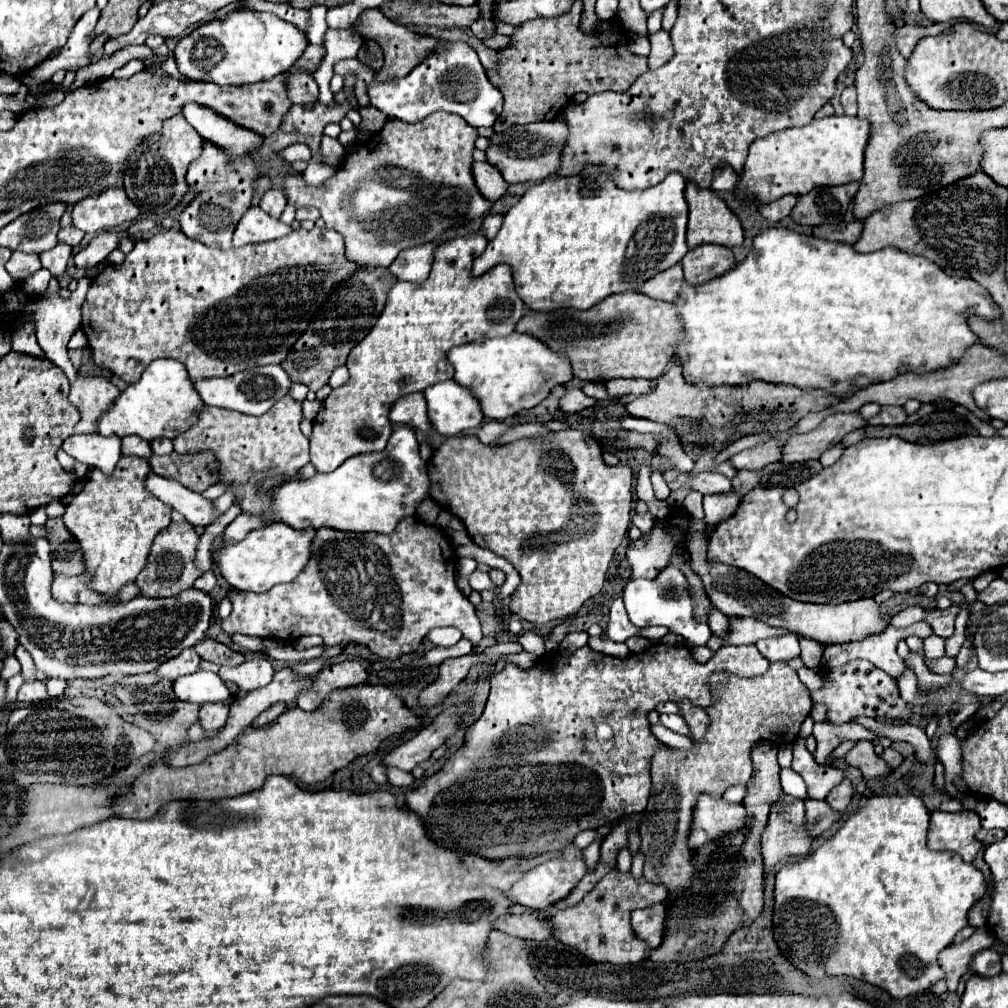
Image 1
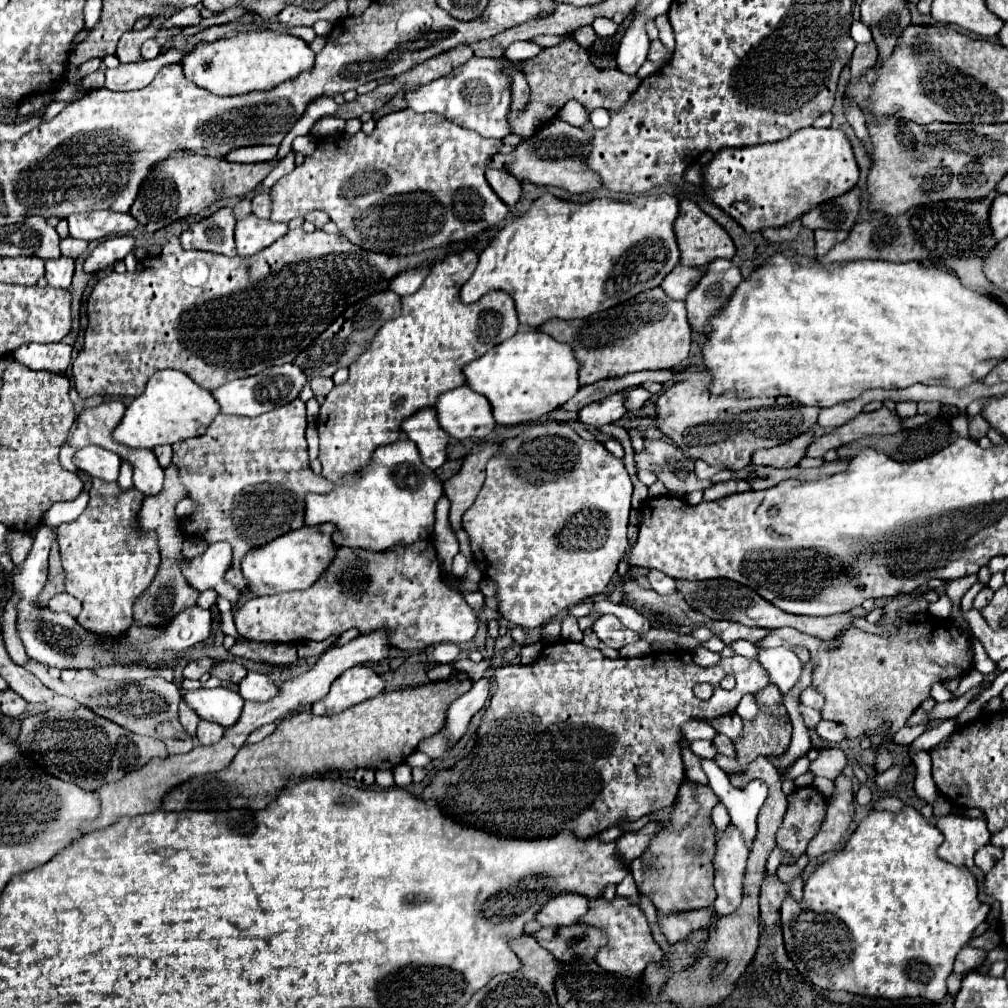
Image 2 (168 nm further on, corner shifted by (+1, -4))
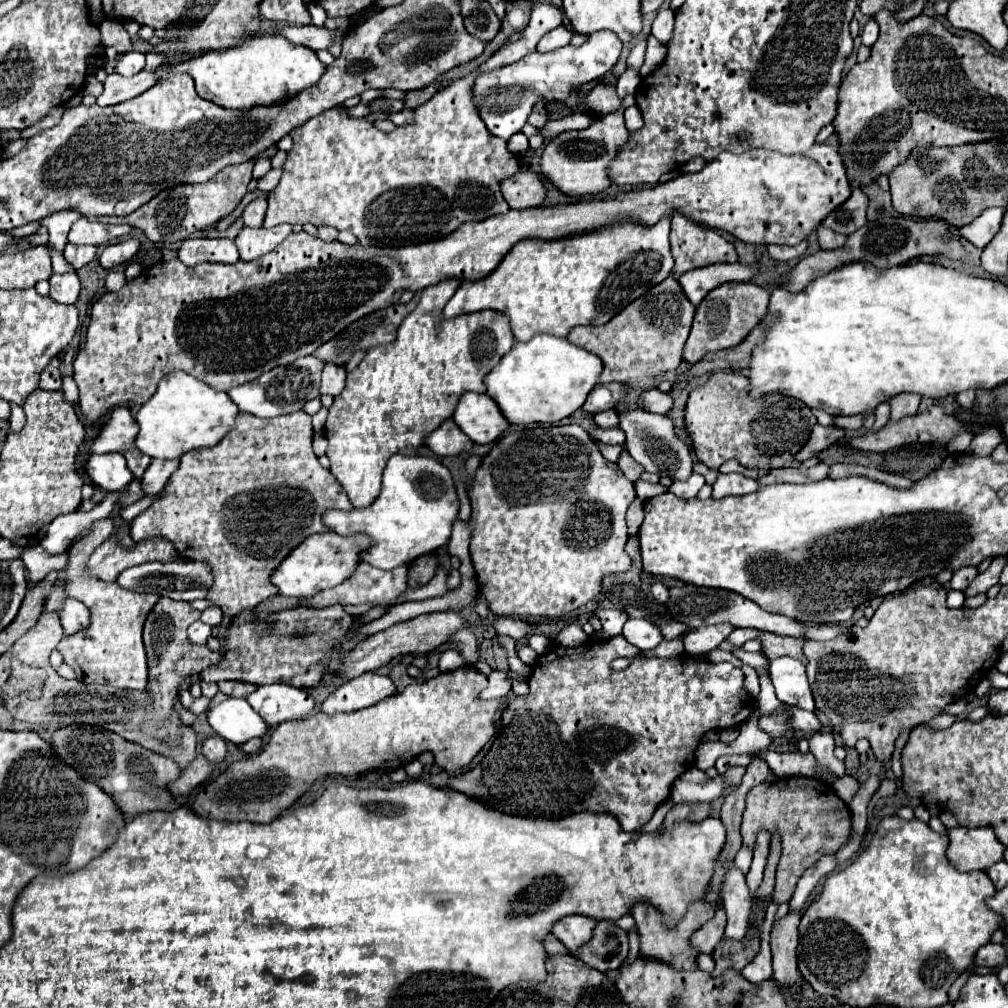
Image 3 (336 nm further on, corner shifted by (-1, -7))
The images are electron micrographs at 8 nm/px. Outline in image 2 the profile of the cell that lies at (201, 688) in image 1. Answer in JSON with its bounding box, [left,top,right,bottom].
[184,687,244,727]

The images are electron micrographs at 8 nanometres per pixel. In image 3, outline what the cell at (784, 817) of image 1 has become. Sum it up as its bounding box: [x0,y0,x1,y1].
[770,912,804,992]

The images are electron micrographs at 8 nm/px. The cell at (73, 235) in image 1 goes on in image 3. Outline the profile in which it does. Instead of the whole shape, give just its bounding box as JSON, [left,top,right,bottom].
[64,244,96,270]

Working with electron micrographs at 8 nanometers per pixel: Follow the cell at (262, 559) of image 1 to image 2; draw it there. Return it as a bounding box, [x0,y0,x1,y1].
[242,525,334,595]

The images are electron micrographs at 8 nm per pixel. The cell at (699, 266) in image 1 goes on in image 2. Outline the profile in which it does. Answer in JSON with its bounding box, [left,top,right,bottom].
[684,259,740,333]

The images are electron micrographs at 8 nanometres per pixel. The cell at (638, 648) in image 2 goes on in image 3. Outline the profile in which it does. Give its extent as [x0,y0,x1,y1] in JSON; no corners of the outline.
[622,618,663,651]

